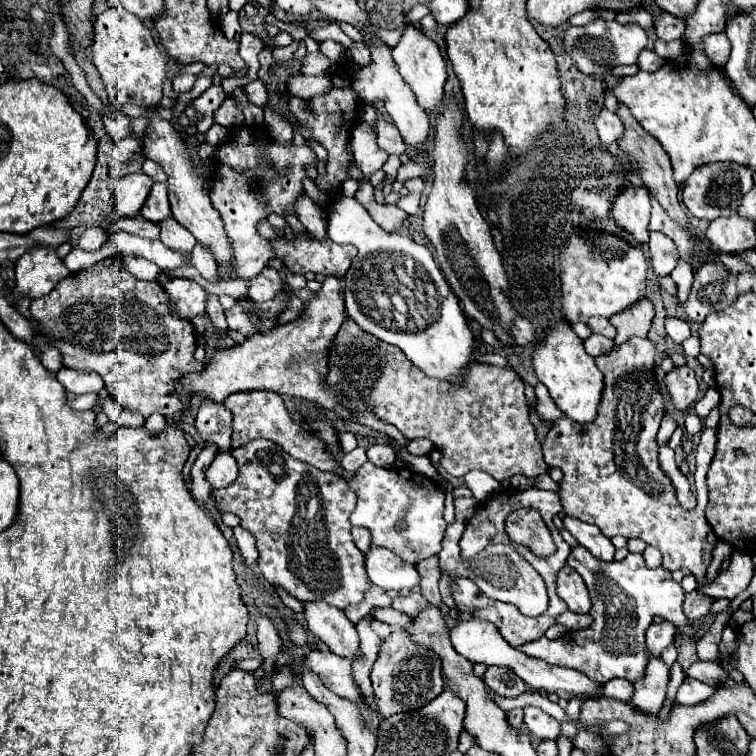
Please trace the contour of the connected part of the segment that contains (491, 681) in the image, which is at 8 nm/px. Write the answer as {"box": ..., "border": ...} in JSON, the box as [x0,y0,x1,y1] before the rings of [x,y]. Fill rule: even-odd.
{"box":[483,666,527,696],"border":[[[489,666],[483,680],[499,696],[519,696],[527,690],[525,682],[519,676],[515,676],[515,672],[509,668]]]}

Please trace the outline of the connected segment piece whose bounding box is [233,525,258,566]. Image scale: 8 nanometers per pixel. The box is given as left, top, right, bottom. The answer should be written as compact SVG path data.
M240 525L235 526L235 528L233 528L233 532L235 532L237 547L242 555L242 558L245 558L245 564L247 564L247 566L255 564L258 559L255 538Z

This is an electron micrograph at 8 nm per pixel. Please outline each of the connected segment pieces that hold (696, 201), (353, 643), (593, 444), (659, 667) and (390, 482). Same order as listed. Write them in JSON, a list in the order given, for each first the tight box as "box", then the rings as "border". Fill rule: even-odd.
[{"box":[683,162,753,220],"border":[[[713,162],[697,168],[685,182],[683,182],[683,204],[687,210],[701,220],[715,220],[719,216],[737,214],[737,206],[741,198],[753,186],[753,172],[747,166],[737,166],[735,162]]]},{"box":[305,602,361,660],"border":[[[305,602],[307,628],[321,638],[333,654],[349,660],[361,658],[357,628],[347,620],[345,612],[327,602]]]},{"box":[543,338,713,582],"border":[[[629,338],[621,346],[613,346],[609,354],[595,358],[599,370],[605,374],[605,396],[599,404],[599,414],[591,424],[577,424],[573,420],[557,420],[543,442],[543,454],[547,466],[557,466],[563,470],[563,480],[559,482],[559,498],[567,516],[579,518],[587,524],[599,526],[599,530],[613,538],[617,534],[625,538],[641,538],[649,546],[657,546],[663,554],[663,568],[679,570],[687,568],[691,574],[703,582],[707,566],[711,562],[713,546],[707,544],[709,522],[703,516],[701,506],[687,512],[679,506],[675,498],[675,488],[671,480],[661,472],[657,462],[657,430],[663,418],[663,398],[653,374],[655,346],[647,338]]]},{"box":[629,658,669,716],"border":[[[661,658],[651,660],[645,668],[645,676],[633,682],[633,698],[629,698],[629,704],[641,714],[647,716],[657,714],[665,702],[667,682],[669,668],[663,664]]]},{"box":[349,462,447,564],"border":[[[365,462],[365,466],[357,470],[357,478],[349,480],[349,484],[359,498],[351,514],[351,524],[367,528],[375,546],[393,550],[409,564],[419,564],[441,552],[441,540],[447,526],[443,520],[445,492],[431,478],[409,468],[379,468]]]}]

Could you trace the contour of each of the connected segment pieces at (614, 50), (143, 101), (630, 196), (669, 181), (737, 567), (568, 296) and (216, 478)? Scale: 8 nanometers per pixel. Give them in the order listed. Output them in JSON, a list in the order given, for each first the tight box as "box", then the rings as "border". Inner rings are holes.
[{"box":[565,20,647,74],"border":[[[595,20],[583,28],[575,28],[575,26],[565,28],[565,46],[567,46],[573,62],[577,64],[577,68],[583,74],[607,74],[615,66],[637,64],[641,50],[645,50],[645,46],[647,46],[647,32],[639,24],[619,24],[617,20],[611,20],[611,22],[609,20]]]},{"box":[93,6,167,108],"border":[[[113,6],[95,16],[95,40],[93,40],[93,64],[101,74],[101,80],[109,92],[111,106],[139,104],[143,108],[157,106],[163,90],[161,84],[167,78],[167,54],[155,44],[153,32],[123,6]]]},{"box":[611,186,651,244],"border":[[[627,186],[625,190],[621,190],[621,194],[613,202],[611,212],[619,228],[631,234],[635,242],[647,244],[651,204],[645,186]]]},{"box":[617,104,689,226],"border":[[[619,104],[617,116],[621,118],[621,122],[623,122],[623,126],[625,126],[625,132],[623,132],[623,136],[621,136],[619,148],[629,156],[633,168],[641,174],[641,180],[643,180],[645,186],[649,188],[651,196],[655,196],[655,198],[661,202],[661,206],[667,210],[667,214],[669,214],[675,222],[679,222],[681,226],[689,226],[687,216],[685,216],[685,212],[681,210],[679,200],[677,200],[679,188],[677,188],[677,184],[673,182],[673,168],[671,168],[671,162],[669,162],[669,156],[665,154],[665,150],[661,148],[661,144],[657,142],[657,138],[653,138],[649,132],[645,132],[645,130],[639,126],[639,122],[631,116],[631,112],[629,112],[629,108],[627,108],[625,104]]]},{"box":[703,550,755,600],"border":[[[733,550],[727,570],[719,572],[717,578],[703,590],[711,598],[733,600],[743,590],[747,590],[753,574],[755,574],[755,562],[751,560],[751,556],[741,550]]]},{"box":[561,232,649,324],"border":[[[599,232],[583,236],[573,234],[569,244],[561,250],[561,308],[569,324],[587,322],[591,316],[611,318],[645,296],[645,276],[649,262],[643,250],[627,242]]]},{"box":[207,452,239,488],"border":[[[221,452],[215,456],[213,464],[207,468],[207,480],[213,484],[213,488],[229,486],[233,480],[237,480],[239,466],[237,460],[229,452]]]}]

